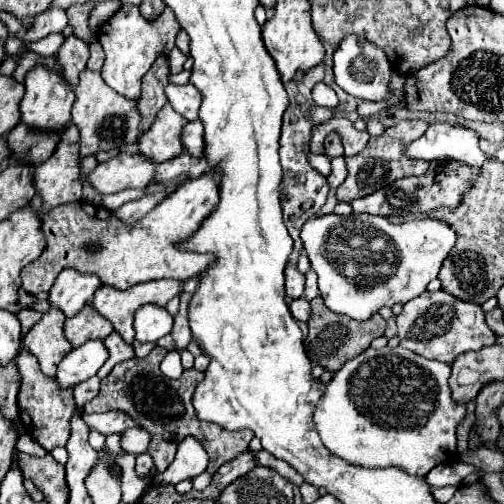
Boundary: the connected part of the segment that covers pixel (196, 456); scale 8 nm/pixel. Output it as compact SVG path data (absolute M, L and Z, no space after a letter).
M183 440L179 443L177 457L173 459L173 463L163 473L157 473L155 483L175 485L181 479L189 479L189 477L195 477L195 475L205 471L208 462L208 454L200 443Z

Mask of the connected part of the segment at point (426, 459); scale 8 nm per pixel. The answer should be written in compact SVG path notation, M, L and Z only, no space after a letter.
M369 347L351 363L345 363L325 387L325 393L315 407L315 427L323 445L337 457L369 467L399 467L409 475L425 477L435 465L449 462L455 455L455 429L465 417L465 405L455 405L451 399L451 389L447 379L451 375L451 365L441 361L431 361L421 355L415 355L403 347Z

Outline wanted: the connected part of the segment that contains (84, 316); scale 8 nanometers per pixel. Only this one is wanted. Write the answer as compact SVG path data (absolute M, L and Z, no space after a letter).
M85 305L79 315L65 319L63 331L71 347L77 349L85 341L105 339L107 335L111 335L111 323L107 323L107 319L101 319L101 315L91 305Z

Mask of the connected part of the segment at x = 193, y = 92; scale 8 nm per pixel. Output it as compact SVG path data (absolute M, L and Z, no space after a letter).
M169 83L165 87L165 95L167 95L167 101L169 105L179 113L183 115L187 121L195 121L197 119L197 111L199 111L199 103L201 103L201 95L199 95L199 89L195 85L175 85L175 83Z

